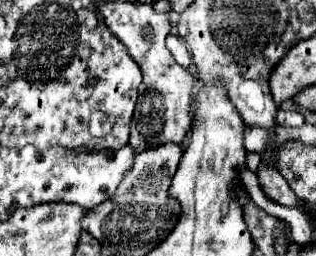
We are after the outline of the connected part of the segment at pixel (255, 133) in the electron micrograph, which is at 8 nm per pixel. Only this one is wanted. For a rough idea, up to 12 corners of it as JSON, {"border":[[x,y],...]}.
{"border":[[245,127],[247,151],[261,153],[269,131]]}

